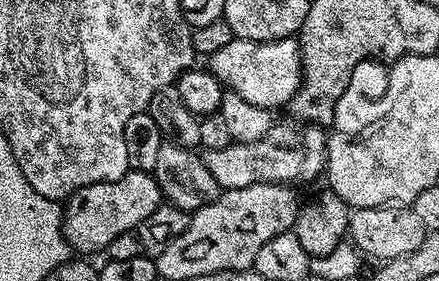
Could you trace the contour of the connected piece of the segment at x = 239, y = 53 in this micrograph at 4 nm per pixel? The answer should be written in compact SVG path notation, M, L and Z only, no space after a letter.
M295 37L273 42L251 42L233 38L226 48L210 55L210 69L215 78L223 82L231 93L258 104L258 108L275 111L276 106L287 107L300 86L300 43Z

